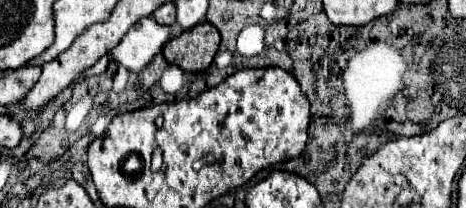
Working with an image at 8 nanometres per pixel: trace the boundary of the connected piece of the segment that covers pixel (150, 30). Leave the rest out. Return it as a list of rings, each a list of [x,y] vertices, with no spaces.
[[[145,17],[127,31],[121,43],[111,51],[111,57],[129,71],[139,73],[153,61],[153,57],[163,49],[169,37],[171,27],[157,25],[153,17]]]

